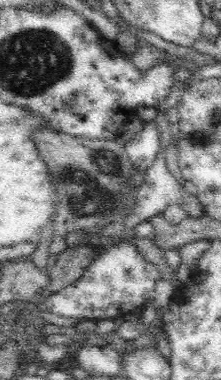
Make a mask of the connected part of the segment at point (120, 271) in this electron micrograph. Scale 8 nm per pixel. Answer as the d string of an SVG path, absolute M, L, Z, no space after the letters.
M126 240L110 247L100 246L97 257L72 285L45 299L46 309L64 319L78 321L121 319L143 309L148 301L153 299L159 279L156 266L148 262L136 247Z

